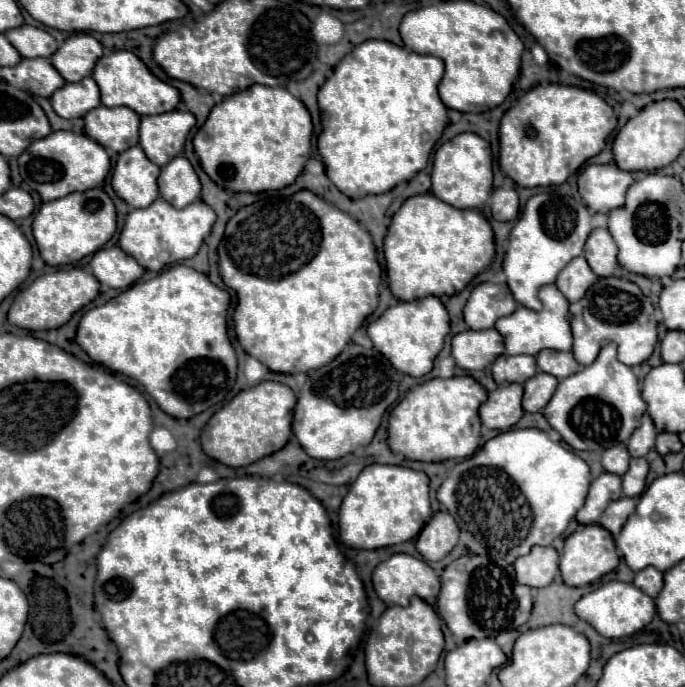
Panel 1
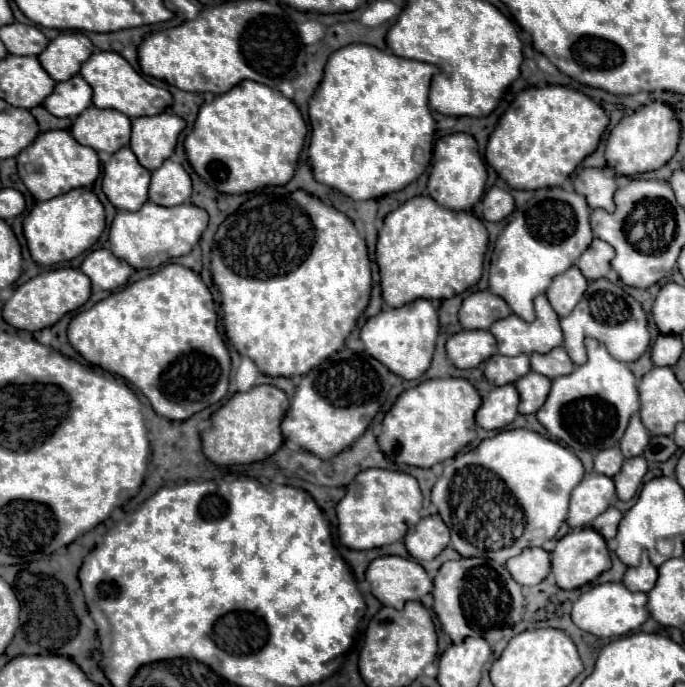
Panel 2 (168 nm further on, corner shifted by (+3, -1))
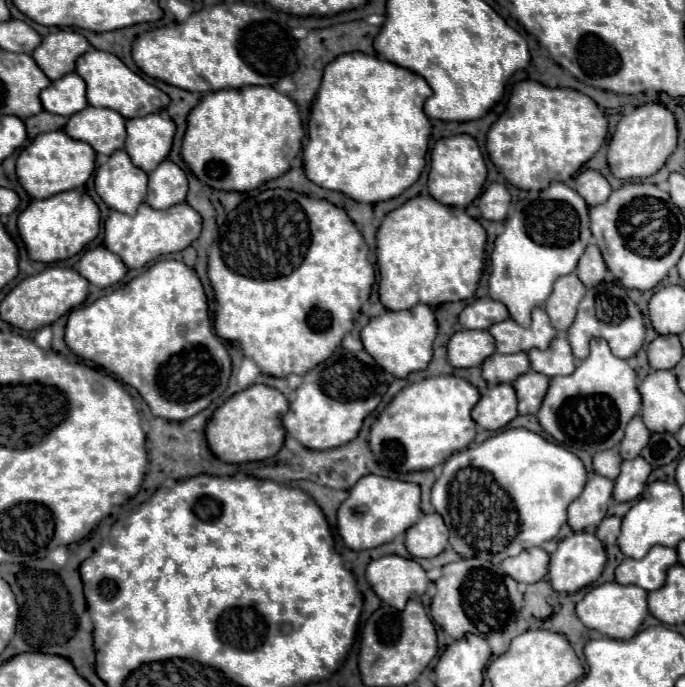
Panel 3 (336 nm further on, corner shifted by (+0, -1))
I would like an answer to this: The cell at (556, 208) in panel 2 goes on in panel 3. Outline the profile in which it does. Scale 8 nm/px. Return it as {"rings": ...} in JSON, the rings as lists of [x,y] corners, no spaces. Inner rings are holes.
{"rings":[[[550,183],[548,189],[518,201],[506,221],[506,229],[494,241],[490,297],[504,303],[516,323],[528,327],[532,309],[544,305],[558,277],[576,269],[590,239],[588,205],[568,185]]]}

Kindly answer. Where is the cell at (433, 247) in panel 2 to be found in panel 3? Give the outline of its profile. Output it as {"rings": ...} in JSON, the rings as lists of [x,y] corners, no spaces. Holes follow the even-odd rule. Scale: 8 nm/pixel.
{"rings":[[[430,195],[412,197],[384,217],[376,239],[376,261],[380,269],[378,293],[386,309],[400,311],[416,303],[440,305],[474,297],[484,273],[486,231],[464,209],[444,207]]]}

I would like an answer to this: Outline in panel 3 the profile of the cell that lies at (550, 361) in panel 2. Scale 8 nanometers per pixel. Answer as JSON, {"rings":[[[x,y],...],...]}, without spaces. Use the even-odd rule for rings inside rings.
{"rings":[[[560,337],[554,339],[546,351],[532,349],[528,353],[528,357],[530,357],[532,369],[542,375],[548,375],[548,377],[570,375],[576,369],[576,361],[570,351],[570,345],[566,339],[560,339]]]}

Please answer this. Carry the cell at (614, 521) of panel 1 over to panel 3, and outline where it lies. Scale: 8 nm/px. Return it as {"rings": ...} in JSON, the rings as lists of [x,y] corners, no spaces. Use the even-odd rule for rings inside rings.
{"rings":[[[604,517],[602,523],[598,525],[598,531],[596,531],[596,537],[604,543],[604,545],[614,545],[616,543],[616,537],[620,533],[620,517]]]}

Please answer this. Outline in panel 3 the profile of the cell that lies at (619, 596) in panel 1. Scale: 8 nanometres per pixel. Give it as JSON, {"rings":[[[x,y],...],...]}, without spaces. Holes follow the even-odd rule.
{"rings":[[[602,583],[586,593],[586,597],[576,605],[578,619],[594,631],[600,631],[602,635],[608,635],[612,639],[632,639],[636,631],[640,631],[640,625],[644,623],[644,617],[648,615],[648,593],[640,587],[632,585],[620,585],[620,583]]]}

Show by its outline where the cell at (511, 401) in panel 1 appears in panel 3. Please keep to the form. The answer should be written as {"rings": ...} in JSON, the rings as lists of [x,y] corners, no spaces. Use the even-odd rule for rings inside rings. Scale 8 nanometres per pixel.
{"rings":[[[510,383],[492,387],[472,409],[472,419],[488,431],[506,427],[516,415],[516,391]]]}

